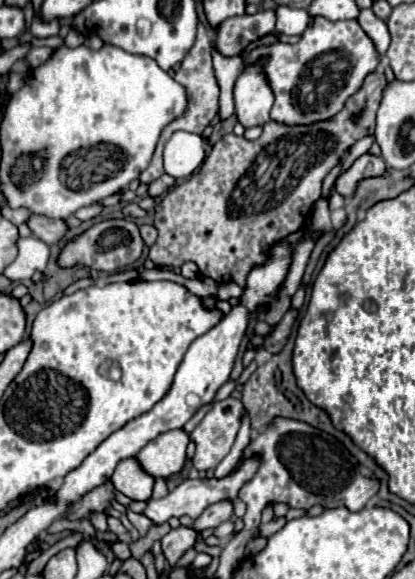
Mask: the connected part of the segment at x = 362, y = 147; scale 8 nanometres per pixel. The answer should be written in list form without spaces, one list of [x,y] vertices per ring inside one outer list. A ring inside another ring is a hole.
[[[364,136],[364,138],[360,138],[360,140],[350,148],[348,156],[344,158],[344,170],[346,170],[346,168],[350,168],[350,164],[352,164],[360,154],[368,152],[368,150],[370,150],[370,146],[372,146],[372,142],[374,142],[374,136]]]

